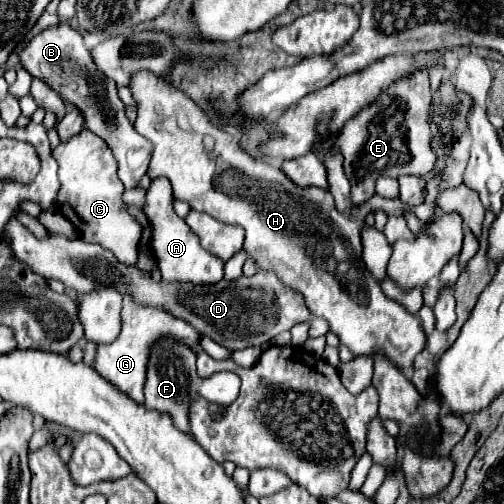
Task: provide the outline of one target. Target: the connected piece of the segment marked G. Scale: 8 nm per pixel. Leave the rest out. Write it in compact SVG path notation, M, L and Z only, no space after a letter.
M124 294L124 300L122 300L120 316L122 316L122 322L120 322L122 328L120 328L120 334L118 334L116 342L96 346L96 356L94 356L92 368L104 380L112 382L120 392L128 394L134 402L144 402L142 388L144 388L144 380L146 380L146 364L148 364L148 354L150 354L152 344L156 340L164 338L164 336L170 336L170 338L180 340L180 342L192 346L194 350L198 350L200 332L196 332L194 326L190 326L188 322L184 322L180 318L174 318L172 314L168 314L160 308L140 306L140 304L132 302L130 298L126 298L126 294Z

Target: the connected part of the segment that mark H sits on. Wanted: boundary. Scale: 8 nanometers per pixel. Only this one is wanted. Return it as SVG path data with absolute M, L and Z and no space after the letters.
M146 70L132 76L130 90L134 100L138 102L138 118L134 128L154 144L152 162L146 172L150 180L166 176L172 182L174 196L188 202L192 210L200 210L222 222L242 226L246 232L246 254L252 256L260 268L272 270L288 288L300 292L310 312L314 316L326 318L330 330L340 338L344 346L350 348L354 356L382 354L400 370L414 368L414 358L426 348L426 334L420 326L420 318L408 314L406 308L396 300L386 298L380 290L380 284L372 278L362 262L360 228L372 208L358 208L352 216L336 212L330 192L320 188L304 190L300 186L294 186L294 182L290 182L282 170L250 156L238 146L238 140L232 134L214 128L208 116L184 92L174 90L166 80L156 78Z

